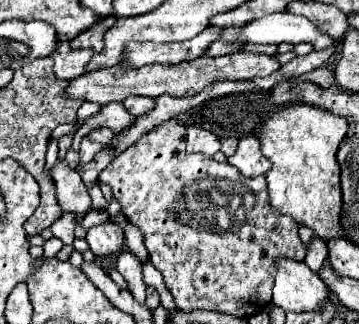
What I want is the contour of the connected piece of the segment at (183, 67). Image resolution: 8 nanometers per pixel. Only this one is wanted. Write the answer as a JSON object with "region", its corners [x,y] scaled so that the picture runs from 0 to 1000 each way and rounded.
{"region":[[[655,160],[610,179],[577,179],[554,173],[532,191],[504,191],[504,198],[432,198],[432,204],[398,204],[398,210],[281,210],[248,228],[231,228],[209,247],[192,253],[187,296],[198,302],[231,302],[270,315],[281,327],[304,315],[343,315],[359,296],[421,296],[443,302],[454,290],[471,296],[538,296],[543,284],[560,284],[565,272],[621,253],[621,247],[694,247],[710,235],[749,235],[777,210],[777,191],[760,173],[744,167],[694,167],[694,160]]]}

